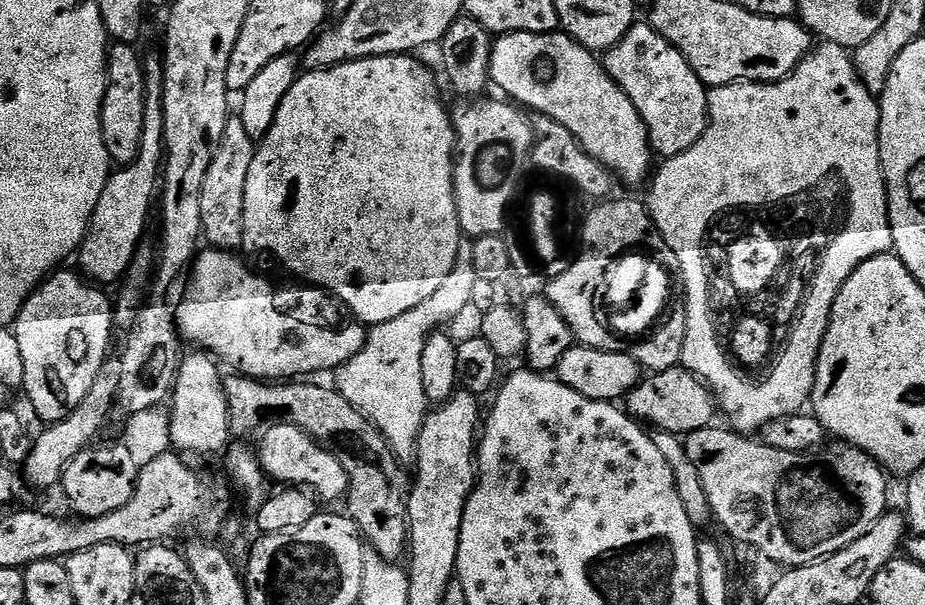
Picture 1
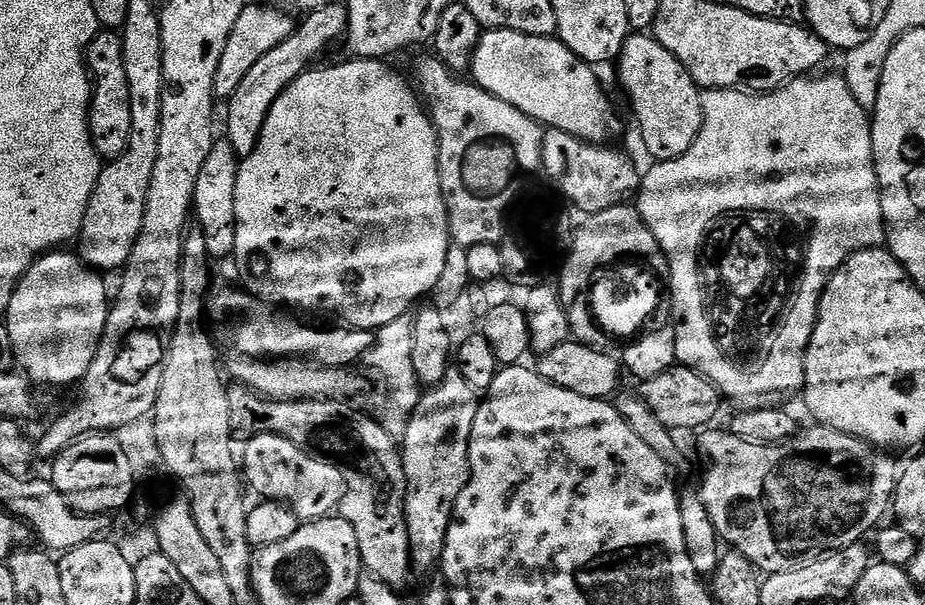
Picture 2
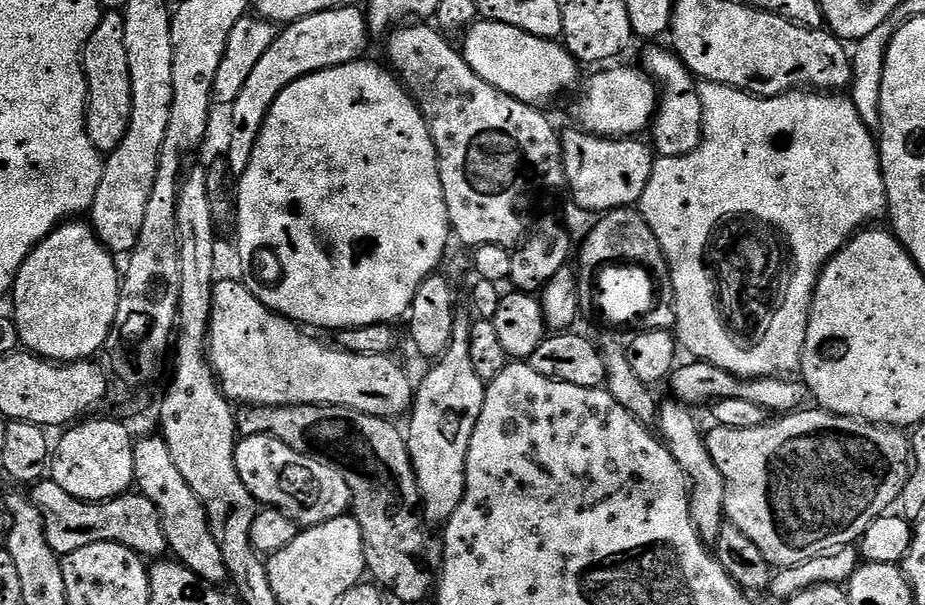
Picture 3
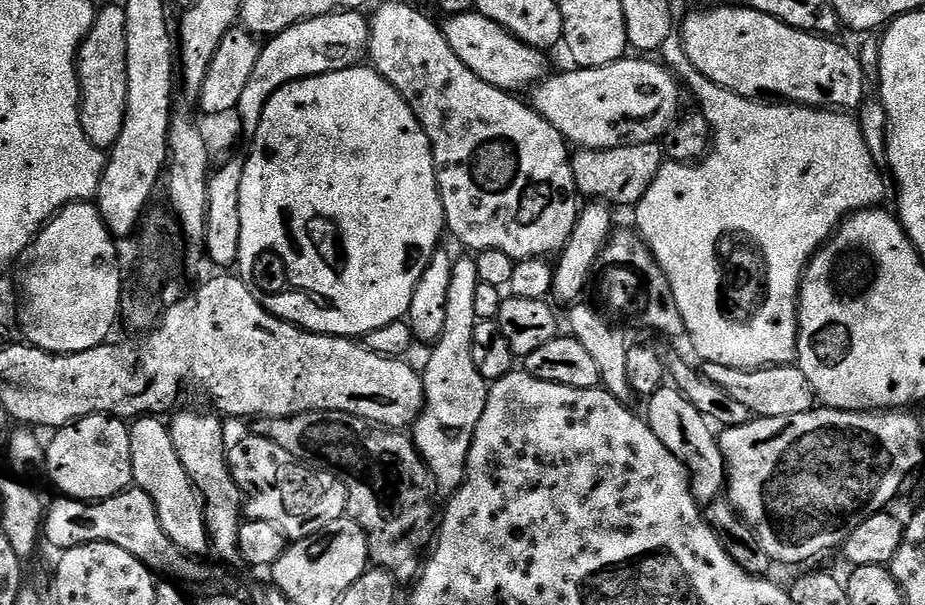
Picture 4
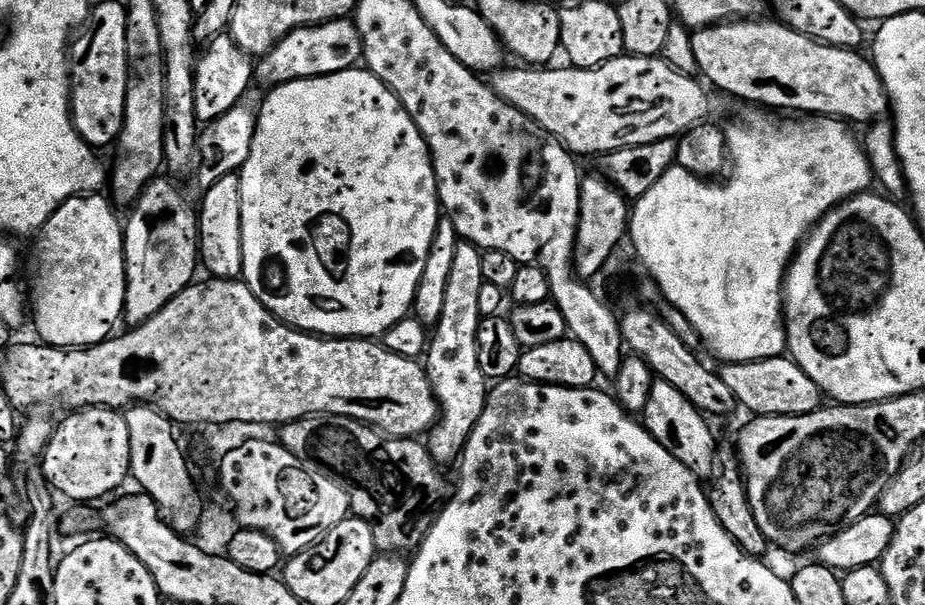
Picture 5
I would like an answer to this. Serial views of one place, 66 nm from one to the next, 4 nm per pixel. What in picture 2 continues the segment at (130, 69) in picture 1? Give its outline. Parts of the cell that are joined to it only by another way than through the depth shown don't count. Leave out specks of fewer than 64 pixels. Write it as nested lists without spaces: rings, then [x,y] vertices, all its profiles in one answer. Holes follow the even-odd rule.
[[[102,30],[92,39],[88,55],[91,75],[94,77],[92,96],[92,140],[105,161],[118,159],[130,146],[134,114],[132,113],[132,80],[128,77],[128,59],[124,56],[124,38],[119,31]]]

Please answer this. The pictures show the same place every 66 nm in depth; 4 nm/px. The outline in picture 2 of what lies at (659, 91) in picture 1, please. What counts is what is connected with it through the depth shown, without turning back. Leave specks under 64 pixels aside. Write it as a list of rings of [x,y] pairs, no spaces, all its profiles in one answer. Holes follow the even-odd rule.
[[[652,34],[629,35],[619,54],[619,64],[620,80],[636,99],[636,116],[649,154],[657,161],[686,154],[704,125],[704,92],[688,67]]]

